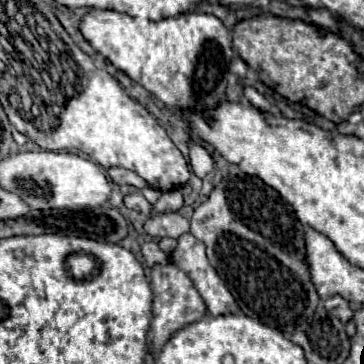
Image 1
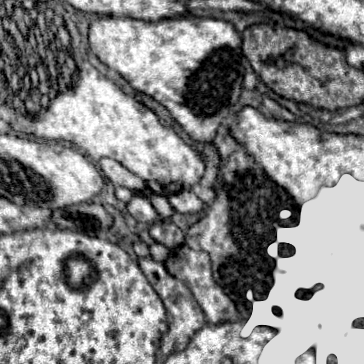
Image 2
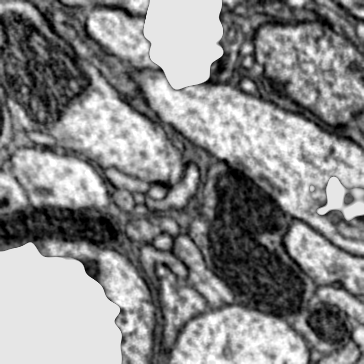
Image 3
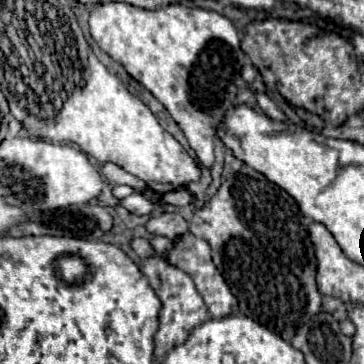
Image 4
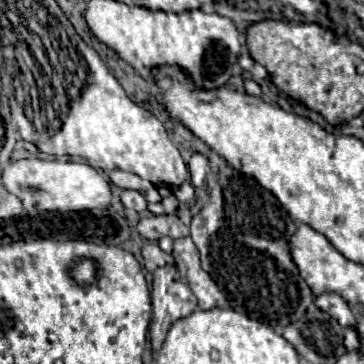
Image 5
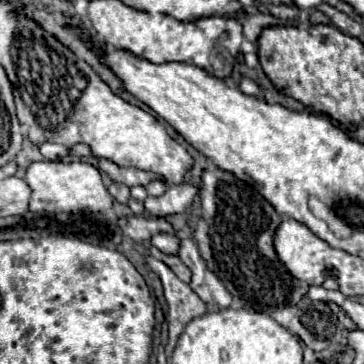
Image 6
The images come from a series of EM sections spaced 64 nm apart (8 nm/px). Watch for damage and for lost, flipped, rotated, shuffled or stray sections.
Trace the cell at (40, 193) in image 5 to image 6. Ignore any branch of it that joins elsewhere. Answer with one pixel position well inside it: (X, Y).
(65, 187)

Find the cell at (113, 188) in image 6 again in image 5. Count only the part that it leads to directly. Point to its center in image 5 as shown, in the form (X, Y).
(133, 200)

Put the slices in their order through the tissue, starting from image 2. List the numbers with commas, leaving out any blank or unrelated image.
2, 4, 1, 5, 3, 6

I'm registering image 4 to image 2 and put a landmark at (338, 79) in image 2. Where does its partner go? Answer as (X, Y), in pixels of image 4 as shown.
(342, 82)

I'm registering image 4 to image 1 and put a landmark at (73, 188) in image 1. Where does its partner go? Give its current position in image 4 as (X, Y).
(64, 187)

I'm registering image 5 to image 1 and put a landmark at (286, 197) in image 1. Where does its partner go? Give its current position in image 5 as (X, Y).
(284, 197)

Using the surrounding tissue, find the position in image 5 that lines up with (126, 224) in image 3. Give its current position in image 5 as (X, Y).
(133, 223)

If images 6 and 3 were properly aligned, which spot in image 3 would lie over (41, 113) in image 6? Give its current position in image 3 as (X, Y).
(35, 106)

